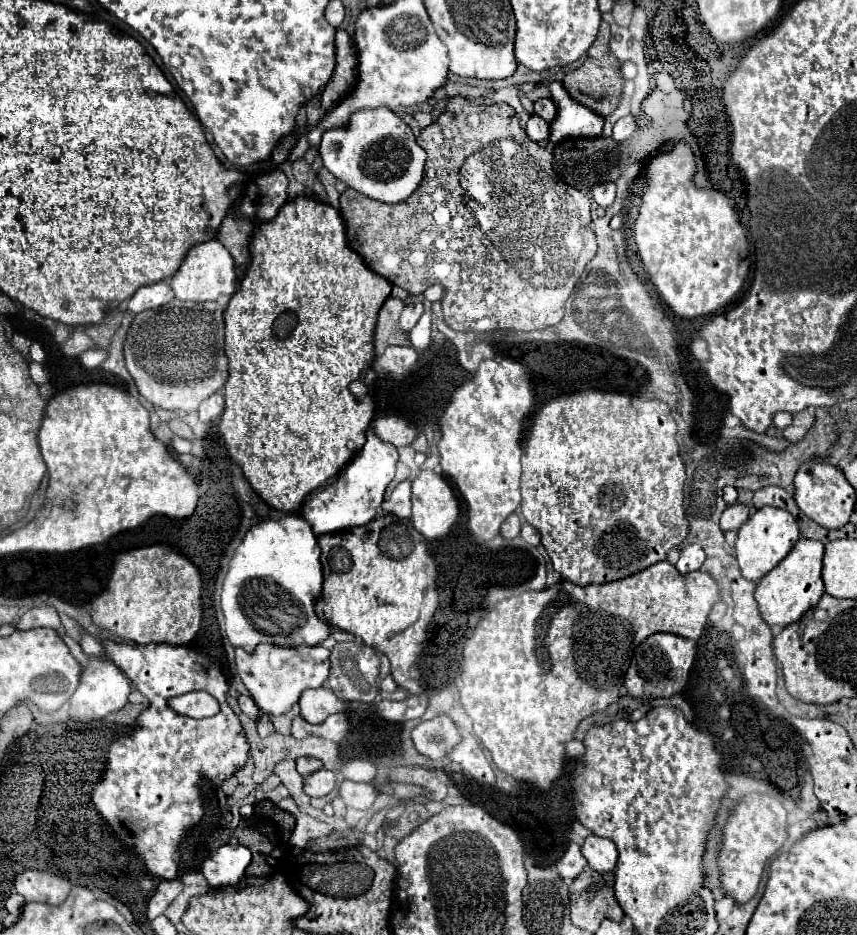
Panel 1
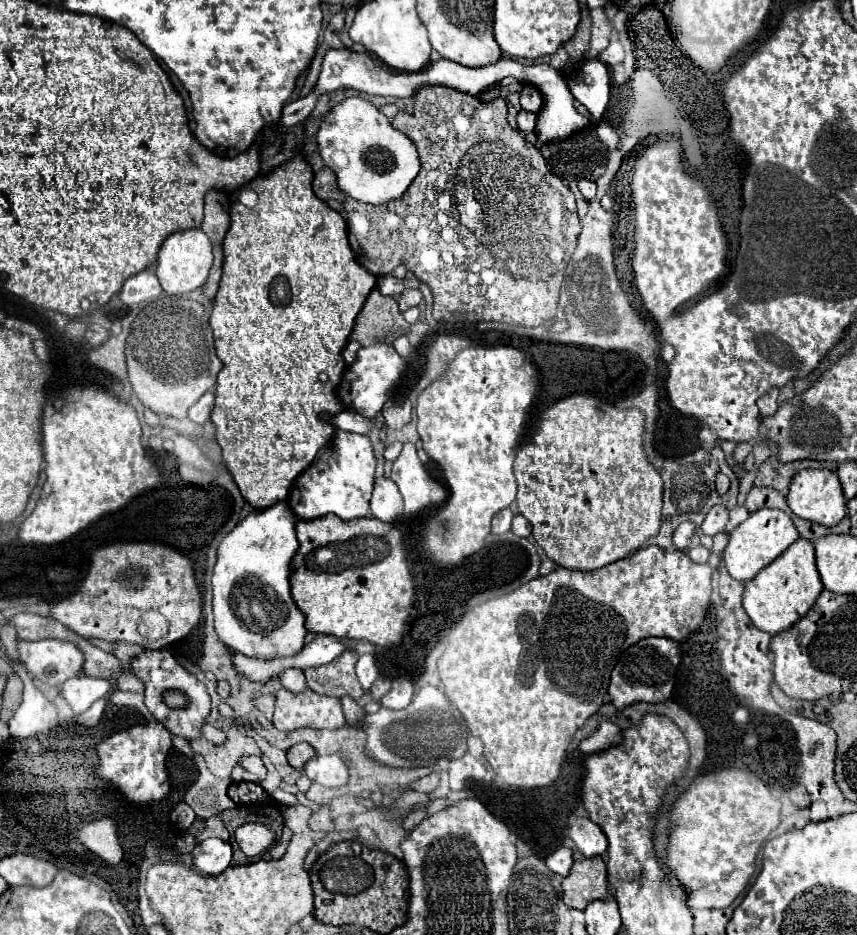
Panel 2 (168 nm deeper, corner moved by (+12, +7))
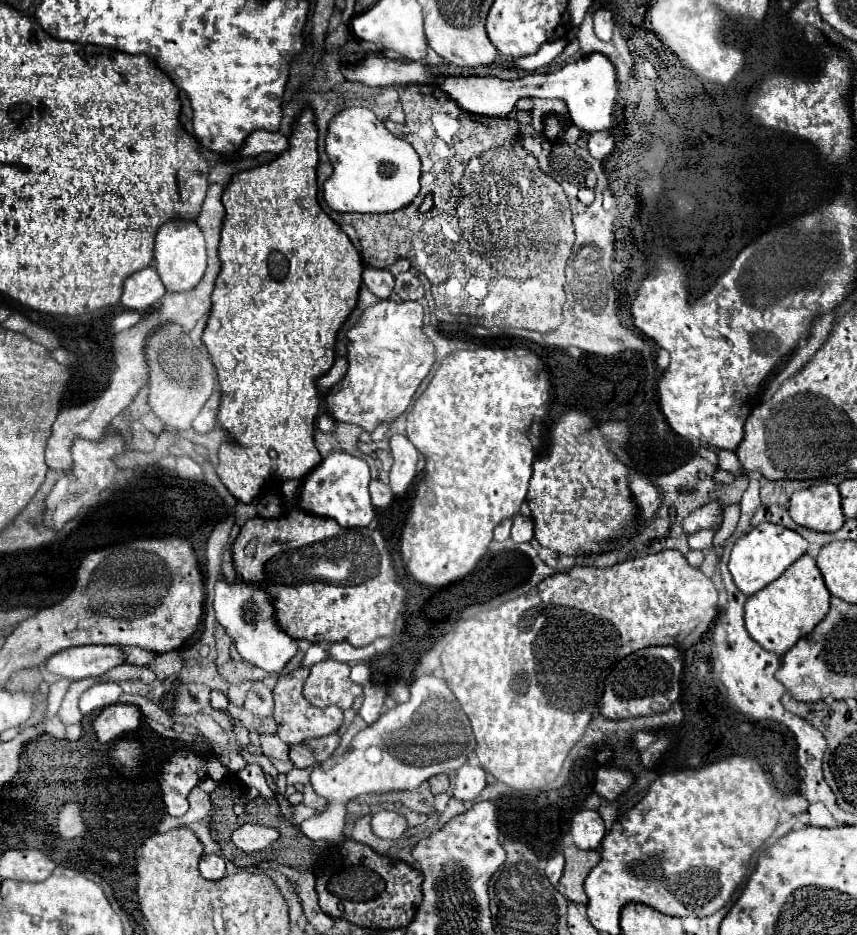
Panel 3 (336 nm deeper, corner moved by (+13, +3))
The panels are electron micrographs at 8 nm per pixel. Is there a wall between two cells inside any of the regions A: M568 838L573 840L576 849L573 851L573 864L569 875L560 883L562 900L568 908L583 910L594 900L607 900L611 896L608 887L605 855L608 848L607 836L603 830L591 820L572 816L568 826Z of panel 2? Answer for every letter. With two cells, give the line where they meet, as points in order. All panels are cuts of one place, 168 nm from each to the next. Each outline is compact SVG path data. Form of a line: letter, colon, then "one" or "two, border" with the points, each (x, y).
A: two, border (575, 849), (589, 857), (604, 856)

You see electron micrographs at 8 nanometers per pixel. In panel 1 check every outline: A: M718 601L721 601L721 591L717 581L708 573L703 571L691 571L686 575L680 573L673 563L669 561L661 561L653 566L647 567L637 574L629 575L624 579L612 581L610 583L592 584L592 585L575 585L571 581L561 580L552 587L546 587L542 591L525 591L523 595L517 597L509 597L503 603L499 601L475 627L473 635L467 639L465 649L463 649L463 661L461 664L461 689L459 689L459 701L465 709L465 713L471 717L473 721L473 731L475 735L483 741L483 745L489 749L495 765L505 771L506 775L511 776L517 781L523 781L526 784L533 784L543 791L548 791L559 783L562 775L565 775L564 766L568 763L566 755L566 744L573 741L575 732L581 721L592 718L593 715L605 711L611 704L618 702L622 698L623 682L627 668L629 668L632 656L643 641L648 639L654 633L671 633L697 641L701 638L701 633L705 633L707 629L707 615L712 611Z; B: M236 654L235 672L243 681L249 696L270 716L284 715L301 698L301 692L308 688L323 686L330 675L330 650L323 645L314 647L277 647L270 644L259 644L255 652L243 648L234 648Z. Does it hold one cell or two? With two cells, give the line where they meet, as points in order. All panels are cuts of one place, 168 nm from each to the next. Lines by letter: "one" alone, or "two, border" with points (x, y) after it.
A: one
B: one

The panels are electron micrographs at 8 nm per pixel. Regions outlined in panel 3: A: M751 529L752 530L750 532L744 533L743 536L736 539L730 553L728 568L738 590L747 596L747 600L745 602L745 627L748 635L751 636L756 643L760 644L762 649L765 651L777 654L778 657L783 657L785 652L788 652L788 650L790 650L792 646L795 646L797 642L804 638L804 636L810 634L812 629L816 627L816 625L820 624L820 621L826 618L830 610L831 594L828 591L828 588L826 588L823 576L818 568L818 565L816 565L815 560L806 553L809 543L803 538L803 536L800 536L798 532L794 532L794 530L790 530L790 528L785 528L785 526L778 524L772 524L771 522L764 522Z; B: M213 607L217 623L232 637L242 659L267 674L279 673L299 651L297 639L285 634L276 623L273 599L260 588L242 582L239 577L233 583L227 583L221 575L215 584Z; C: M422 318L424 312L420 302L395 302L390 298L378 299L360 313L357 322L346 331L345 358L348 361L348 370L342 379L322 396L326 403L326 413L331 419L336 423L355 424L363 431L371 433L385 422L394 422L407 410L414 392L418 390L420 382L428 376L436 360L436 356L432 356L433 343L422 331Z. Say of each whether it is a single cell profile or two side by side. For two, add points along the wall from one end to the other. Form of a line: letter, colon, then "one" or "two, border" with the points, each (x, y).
A: two, border (806, 554), (804, 553), (796, 559), (770, 583), (747, 597)
B: one
C: one

